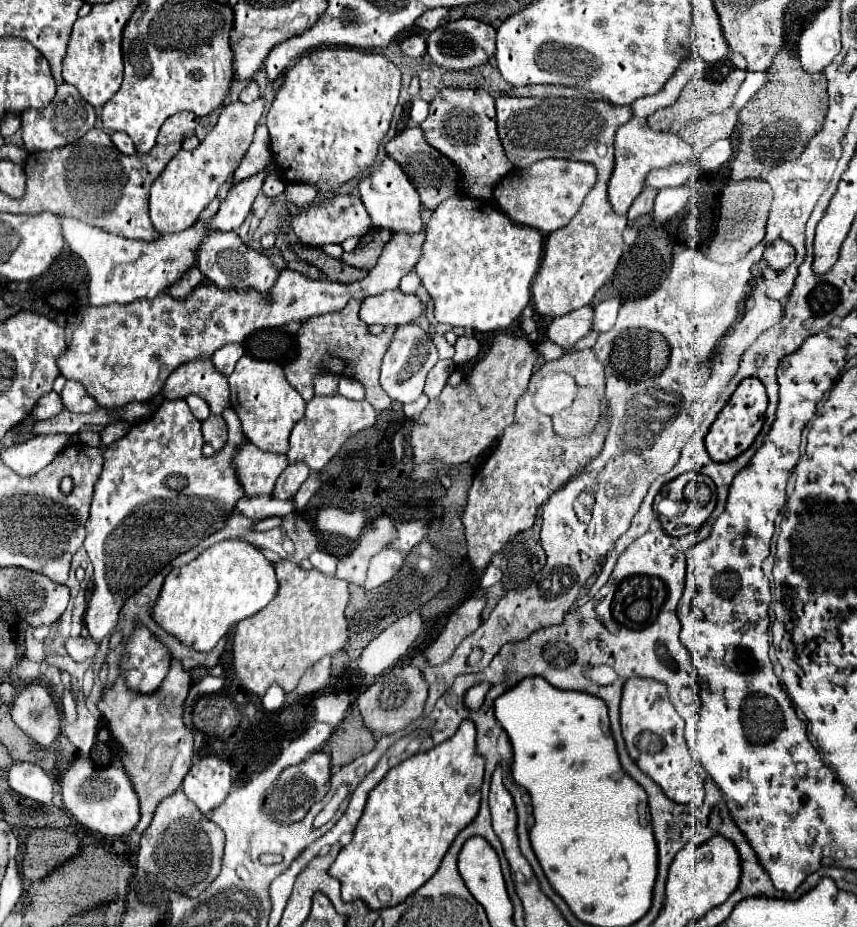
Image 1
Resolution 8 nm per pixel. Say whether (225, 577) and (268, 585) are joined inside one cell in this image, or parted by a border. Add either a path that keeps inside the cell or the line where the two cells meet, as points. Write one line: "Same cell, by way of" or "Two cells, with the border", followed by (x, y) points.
Same cell, by way of (255, 585)

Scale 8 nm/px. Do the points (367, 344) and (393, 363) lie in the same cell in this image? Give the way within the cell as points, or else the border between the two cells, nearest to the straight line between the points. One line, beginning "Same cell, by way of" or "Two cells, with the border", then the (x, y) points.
Two cells, with the border (392, 400), (381, 387), (379, 379), (382, 360), (385, 358), (387, 349), (393, 340), (396, 328)

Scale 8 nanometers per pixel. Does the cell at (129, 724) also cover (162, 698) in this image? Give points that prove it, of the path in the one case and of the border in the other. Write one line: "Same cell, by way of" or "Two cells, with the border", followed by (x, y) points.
Same cell, by way of (139, 704)

